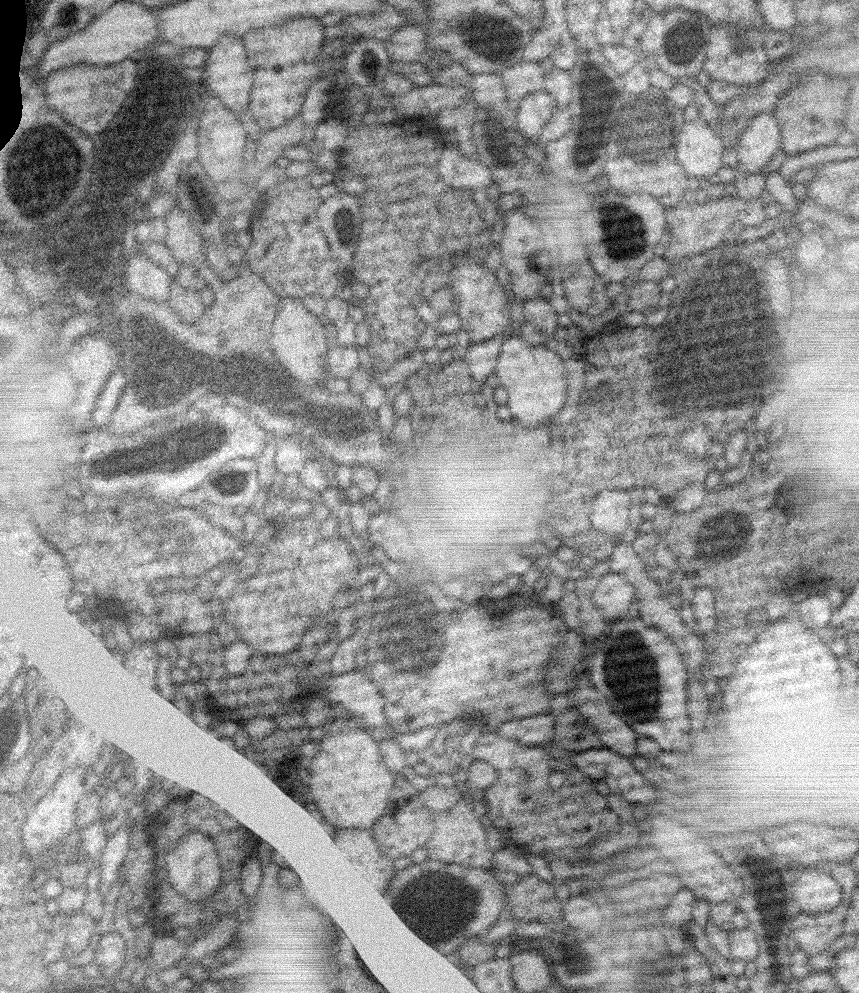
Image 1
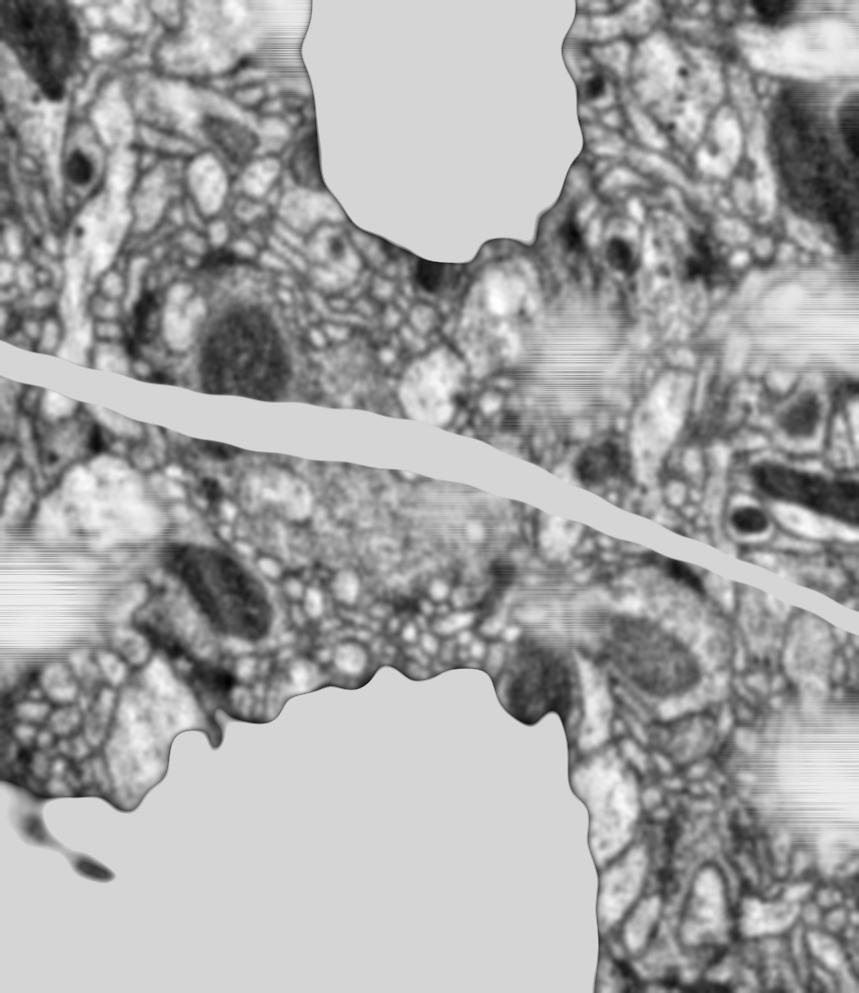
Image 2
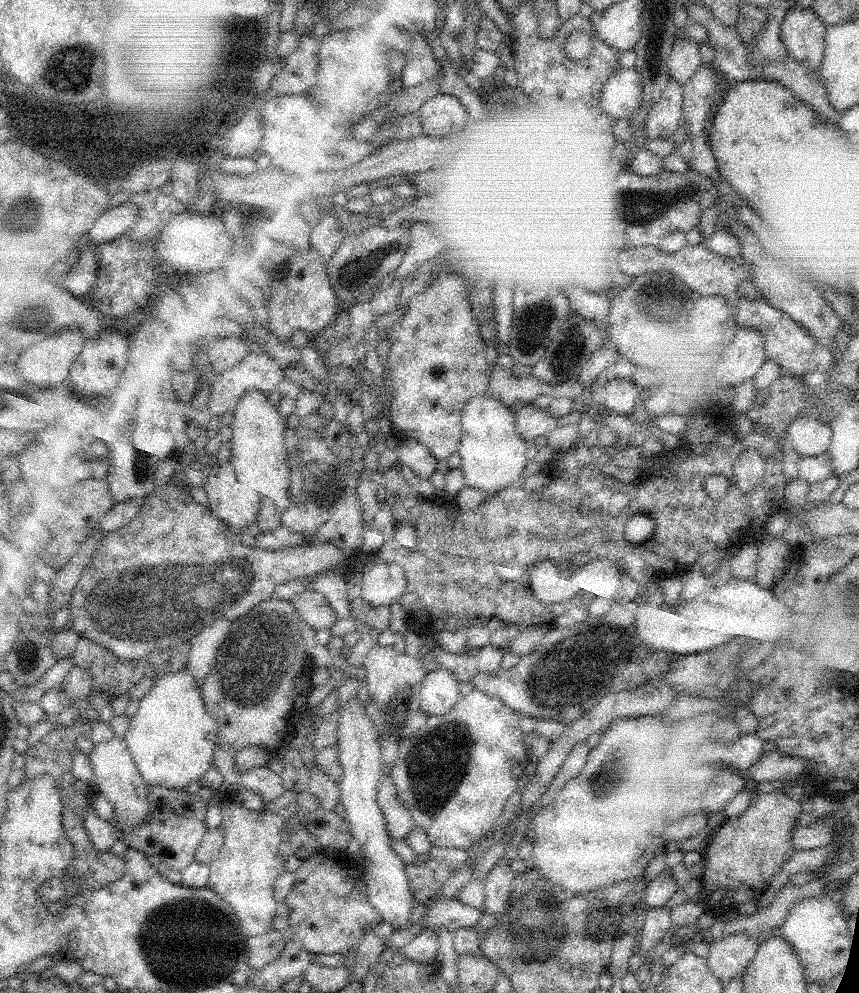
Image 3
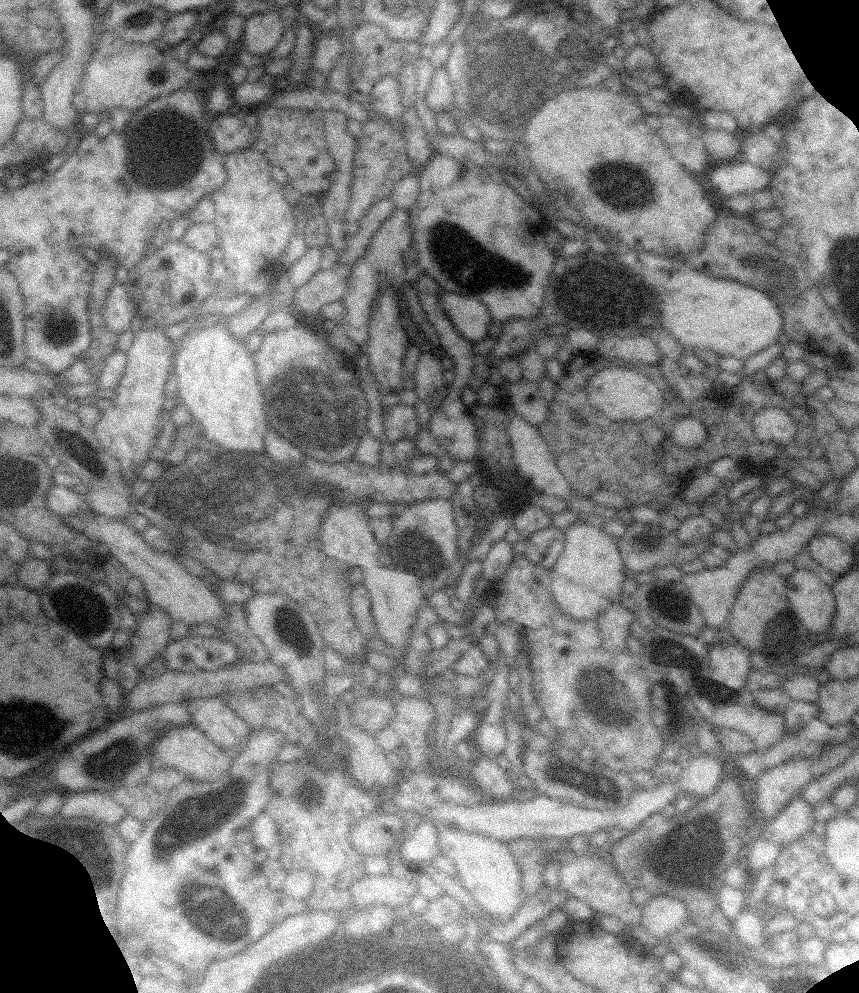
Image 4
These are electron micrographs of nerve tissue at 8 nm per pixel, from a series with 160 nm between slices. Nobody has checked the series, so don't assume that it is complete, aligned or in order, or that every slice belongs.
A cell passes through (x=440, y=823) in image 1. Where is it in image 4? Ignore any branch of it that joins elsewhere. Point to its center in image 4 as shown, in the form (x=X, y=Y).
(x=254, y=222)

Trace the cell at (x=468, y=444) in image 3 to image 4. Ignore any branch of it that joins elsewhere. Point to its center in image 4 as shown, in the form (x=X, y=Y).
(x=586, y=578)

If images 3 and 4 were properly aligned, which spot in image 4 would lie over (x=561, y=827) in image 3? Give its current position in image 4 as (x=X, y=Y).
(x=546, y=147)

